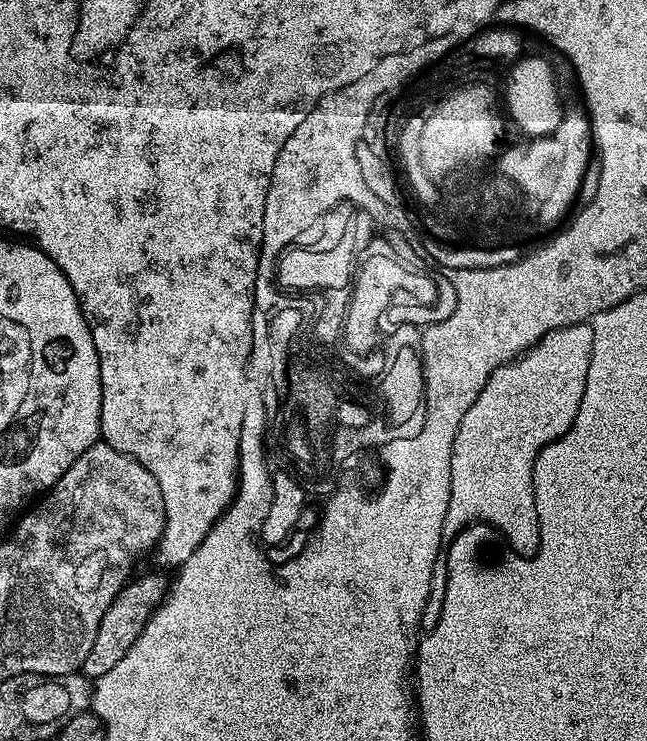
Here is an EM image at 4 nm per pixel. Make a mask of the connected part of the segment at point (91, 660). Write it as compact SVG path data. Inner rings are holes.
M156 572L150 573L149 576L140 576L137 580L131 580L129 579L117 591L106 614L102 614L102 622L98 622L98 634L94 637L94 646L90 646L90 654L86 654L82 672L93 682L102 674L106 674L106 670L122 662L122 654L126 654L126 650L134 646L138 634L142 634L146 622L152 617L152 611L168 595L169 581L167 579L164 581Z

